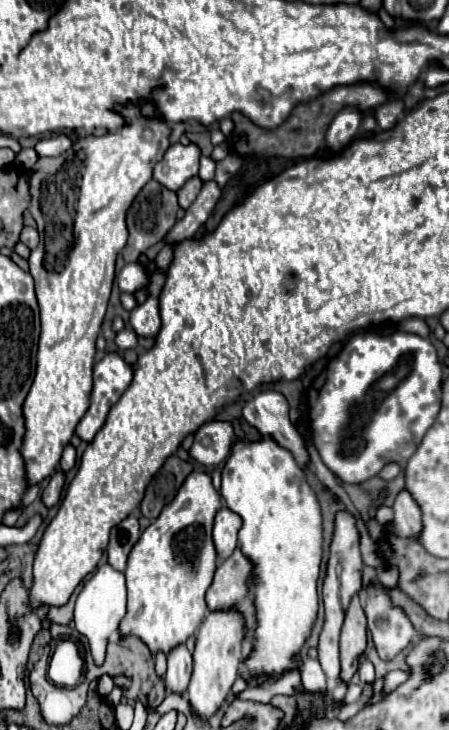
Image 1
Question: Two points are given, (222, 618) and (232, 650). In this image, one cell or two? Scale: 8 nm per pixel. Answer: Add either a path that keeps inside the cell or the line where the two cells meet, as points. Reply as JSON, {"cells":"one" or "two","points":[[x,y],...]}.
{"cells":"one","points":[[232,636]]}

